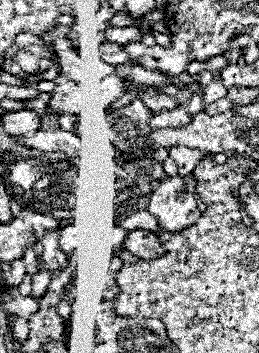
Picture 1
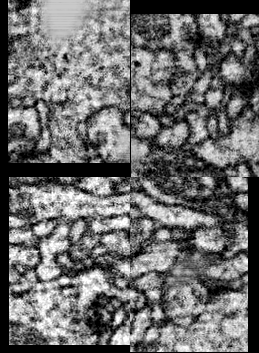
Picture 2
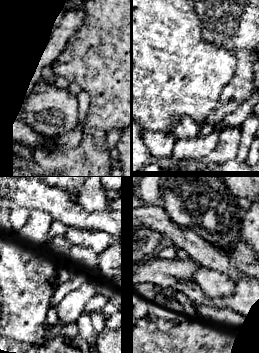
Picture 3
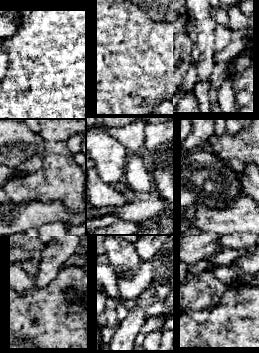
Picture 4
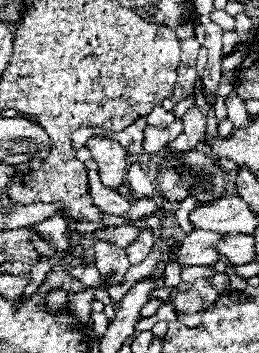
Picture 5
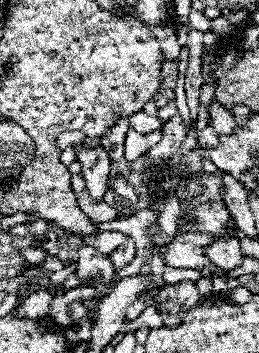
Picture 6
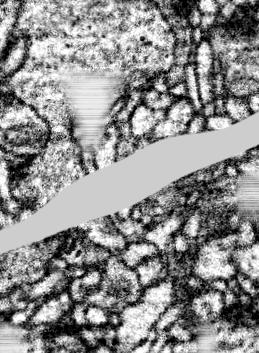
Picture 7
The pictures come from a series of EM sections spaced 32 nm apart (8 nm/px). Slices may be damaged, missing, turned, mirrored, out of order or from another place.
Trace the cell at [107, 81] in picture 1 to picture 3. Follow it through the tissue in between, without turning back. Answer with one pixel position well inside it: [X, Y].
[156, 272]

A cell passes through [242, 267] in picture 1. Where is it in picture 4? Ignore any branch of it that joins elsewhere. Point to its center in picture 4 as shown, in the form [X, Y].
[73, 67]

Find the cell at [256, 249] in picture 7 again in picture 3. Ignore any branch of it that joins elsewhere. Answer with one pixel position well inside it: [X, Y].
[214, 285]

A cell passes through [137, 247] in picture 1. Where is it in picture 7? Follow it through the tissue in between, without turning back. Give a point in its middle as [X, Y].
[157, 101]

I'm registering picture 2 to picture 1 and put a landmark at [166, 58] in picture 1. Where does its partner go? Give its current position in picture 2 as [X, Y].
[103, 284]

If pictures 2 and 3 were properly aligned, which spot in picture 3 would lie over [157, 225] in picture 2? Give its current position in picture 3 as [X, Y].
[165, 242]

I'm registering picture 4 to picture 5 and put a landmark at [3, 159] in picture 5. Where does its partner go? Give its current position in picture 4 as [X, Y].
[1, 162]

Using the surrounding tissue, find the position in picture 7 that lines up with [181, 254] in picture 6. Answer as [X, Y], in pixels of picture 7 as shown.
[205, 262]

